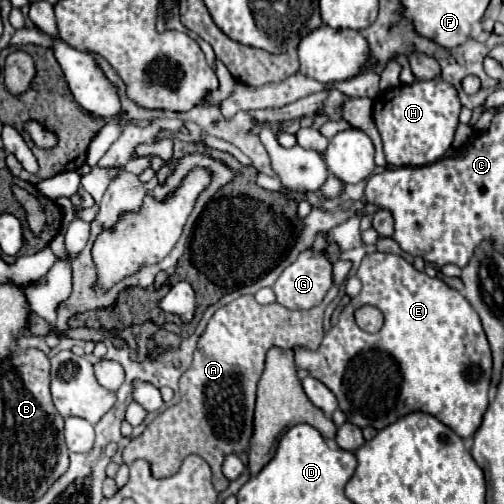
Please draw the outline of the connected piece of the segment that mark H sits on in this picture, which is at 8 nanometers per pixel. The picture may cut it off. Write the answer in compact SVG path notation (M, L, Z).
M445 80L415 82L409 86L397 86L381 92L373 100L375 126L383 140L385 160L391 166L423 166L431 164L449 150L455 128L459 124L461 102L455 86Z

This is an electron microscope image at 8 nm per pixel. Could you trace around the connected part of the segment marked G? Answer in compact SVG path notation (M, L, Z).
M307 250L273 284L277 302L289 310L317 306L333 284L331 264L321 252Z

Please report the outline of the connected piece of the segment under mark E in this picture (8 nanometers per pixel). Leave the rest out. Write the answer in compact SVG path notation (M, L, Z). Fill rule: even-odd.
M373 252L373 254L365 254L365 258L361 260L361 266L355 274L363 288L361 292L351 298L351 302L343 308L341 316L339 316L339 322L335 326L331 326L327 332L325 332L325 338L321 342L321 346L317 350L309 350L309 348L295 348L295 366L301 368L301 370L307 370L309 376L317 378L319 382L323 382L335 396L337 396L337 402L339 402L339 410L347 416L347 422L359 426L359 428L375 428L375 430L383 430L387 428L389 424L393 424L395 420L411 414L411 412L425 412L425 414L431 414L435 416L439 422L443 422L445 426L449 426L455 434L459 434L461 438L471 438L477 428L481 426L481 420L483 420L483 414L489 406L489 400L487 400L487 394L489 394L489 384L491 384L491 350L489 350L489 344L487 344L487 338L485 338L485 332L483 332L483 326L481 326L481 320L477 316L477 312L471 308L471 304L467 304L467 300L453 288L445 286L439 278L429 278L425 272L419 272L415 270L411 264L407 264L401 256L395 256L395 254L381 254L381 252ZM365 304L371 304L375 308L379 308L385 316L385 324L379 332L375 334L369 334L369 332L363 332L357 324L355 324L355 318L353 318L353 312Z

